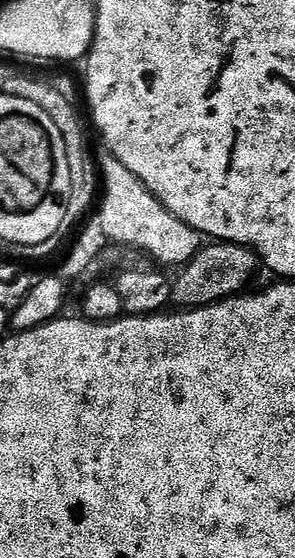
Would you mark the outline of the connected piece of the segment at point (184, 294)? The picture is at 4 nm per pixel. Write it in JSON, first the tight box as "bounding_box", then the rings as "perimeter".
{"bounding_box":[174,244,261,311],"perimeter":[[[205,244],[198,251],[198,255],[194,255],[194,259],[190,259],[188,264],[177,272],[180,274],[174,277],[175,304],[184,311],[206,309],[228,297],[239,297],[249,288],[247,285],[251,283],[256,268],[259,270],[261,265],[255,249],[250,249],[246,245]]]}

